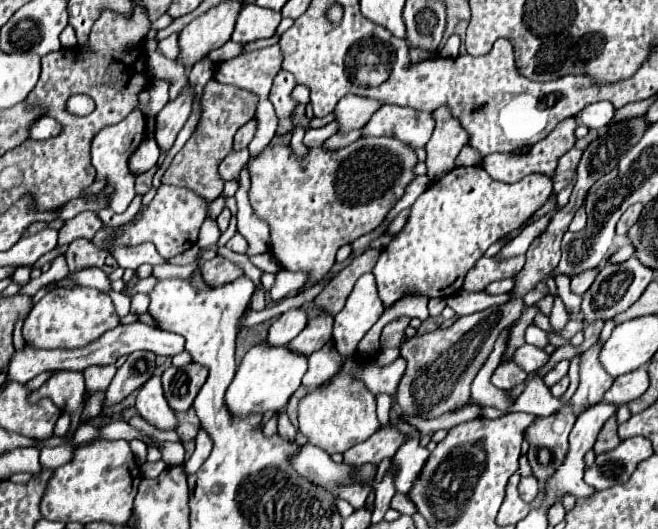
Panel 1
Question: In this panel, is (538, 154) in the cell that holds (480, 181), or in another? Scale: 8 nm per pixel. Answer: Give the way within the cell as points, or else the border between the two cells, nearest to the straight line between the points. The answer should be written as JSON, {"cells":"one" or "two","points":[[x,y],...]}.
{"cells":"two","points":[[480,166],[494,180],[499,180],[506,184],[520,181],[533,173],[542,173],[552,177]]}

